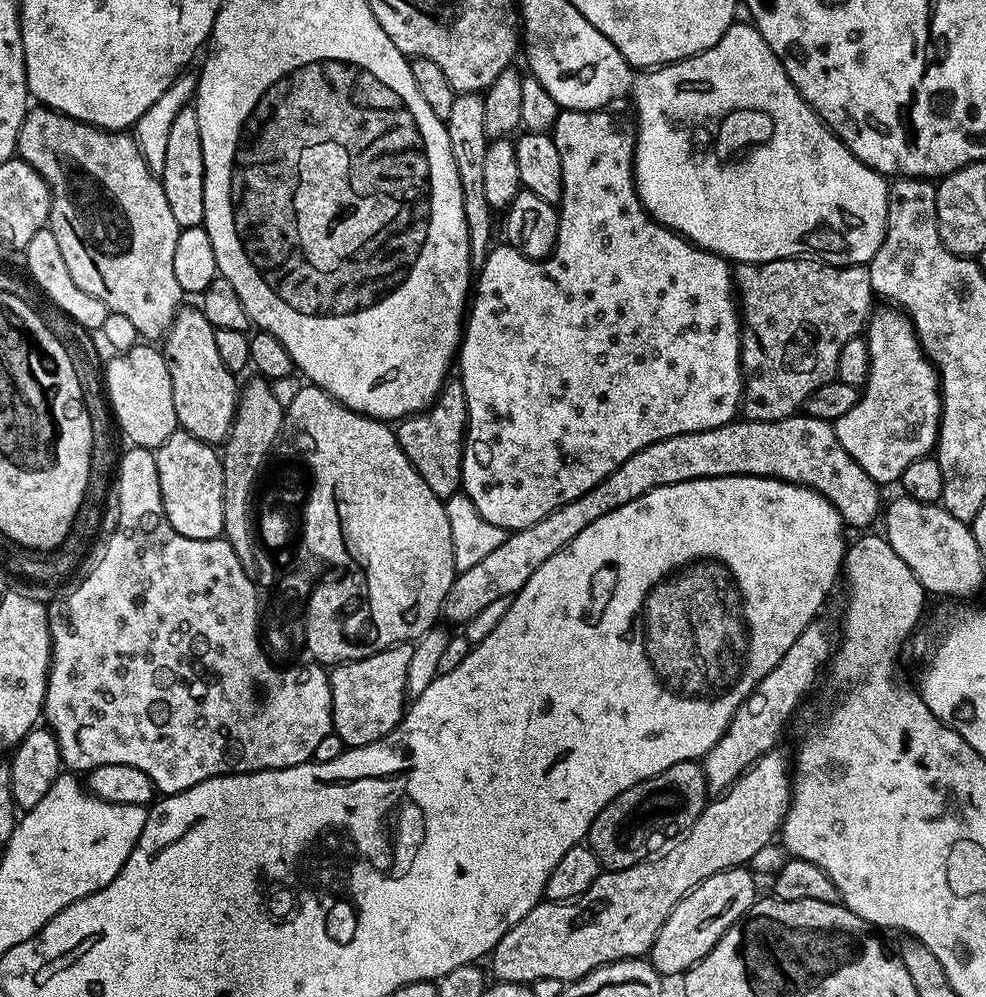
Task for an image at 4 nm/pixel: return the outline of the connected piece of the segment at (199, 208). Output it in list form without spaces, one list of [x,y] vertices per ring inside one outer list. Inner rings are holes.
[[[195,107],[178,110],[178,118],[170,125],[170,134],[166,138],[166,166],[158,174],[166,202],[174,214],[174,222],[182,228],[198,228],[204,223],[204,163],[202,162],[202,134],[198,134],[198,114]]]

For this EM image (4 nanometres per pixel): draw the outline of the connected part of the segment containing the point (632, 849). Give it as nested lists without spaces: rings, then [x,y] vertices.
[[[680,760],[662,770],[662,774],[646,778],[630,790],[618,794],[594,818],[586,843],[605,869],[629,868],[642,860],[669,852],[698,822],[710,799],[703,763]]]

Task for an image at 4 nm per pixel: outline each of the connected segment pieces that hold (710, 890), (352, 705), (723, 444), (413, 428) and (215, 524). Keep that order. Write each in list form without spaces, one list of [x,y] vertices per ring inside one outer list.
[[[747,867],[731,868],[711,875],[679,900],[648,953],[649,961],[657,972],[665,977],[683,975],[710,952],[730,926],[736,924],[752,908],[758,893],[756,880],[750,871]]]
[[[396,644],[367,656],[361,660],[347,660],[345,664],[335,665],[331,669],[328,681],[332,687],[332,732],[336,733],[348,748],[366,746],[375,740],[381,740],[399,726],[406,711],[406,669],[410,667],[412,644]]]
[[[797,414],[779,420],[778,422],[758,422],[757,420],[746,420],[737,418],[726,426],[718,426],[714,430],[702,430],[701,432],[691,432],[690,434],[674,434],[674,438],[662,438],[662,442],[654,442],[626,458],[618,470],[614,470],[594,490],[586,490],[582,498],[574,498],[574,502],[566,502],[566,506],[558,506],[546,518],[534,522],[534,526],[520,528],[517,532],[508,532],[504,540],[498,546],[494,546],[491,554],[486,554],[482,562],[477,562],[475,566],[470,566],[470,570],[457,572],[454,582],[450,586],[450,591],[444,599],[443,619],[449,620],[452,624],[467,625],[478,614],[486,611],[490,602],[498,602],[498,598],[511,598],[530,582],[530,574],[546,562],[546,558],[554,558],[558,550],[567,548],[568,543],[590,522],[598,522],[602,514],[610,514],[610,510],[618,510],[618,506],[626,506],[626,502],[634,502],[634,498],[642,498],[655,488],[670,486],[678,482],[690,482],[691,480],[705,480],[706,478],[718,478],[719,476],[771,476],[778,480],[788,480],[791,484],[801,484],[803,488],[813,488],[824,496],[838,510],[838,514],[844,519],[845,525],[856,528],[864,528],[867,524],[877,523],[882,512],[880,504],[881,485],[877,484],[854,458],[842,448],[842,442],[838,442],[838,434],[835,427],[827,420],[819,420],[807,414]]]
[[[459,378],[445,379],[444,385],[440,387],[440,393],[423,412],[415,412],[412,416],[405,416],[395,425],[396,441],[398,446],[402,446],[402,454],[406,454],[406,458],[410,458],[410,466],[414,466],[414,470],[418,470],[422,482],[426,482],[426,486],[430,486],[430,490],[434,490],[434,494],[439,500],[447,502],[451,496],[455,496],[461,491],[462,454],[464,453],[464,433],[467,426],[468,403]]]
[[[177,430],[155,449],[158,486],[170,526],[186,538],[219,540],[224,535],[224,462],[215,447]]]

